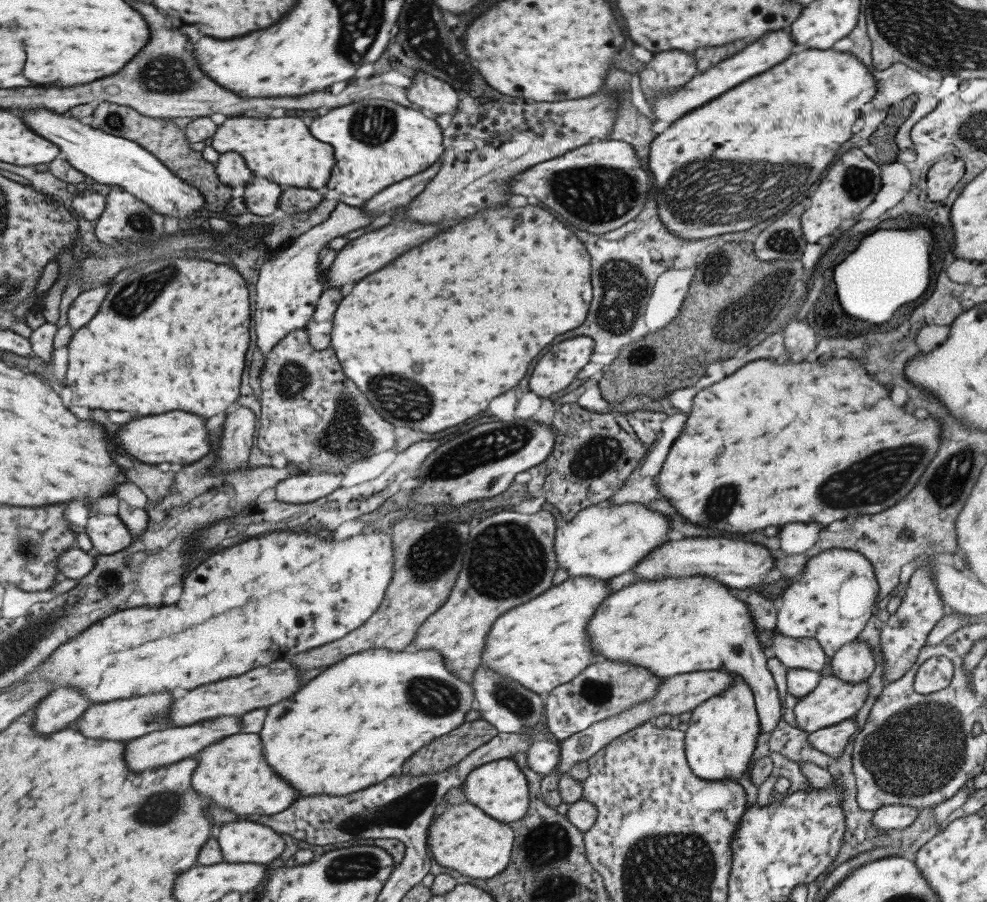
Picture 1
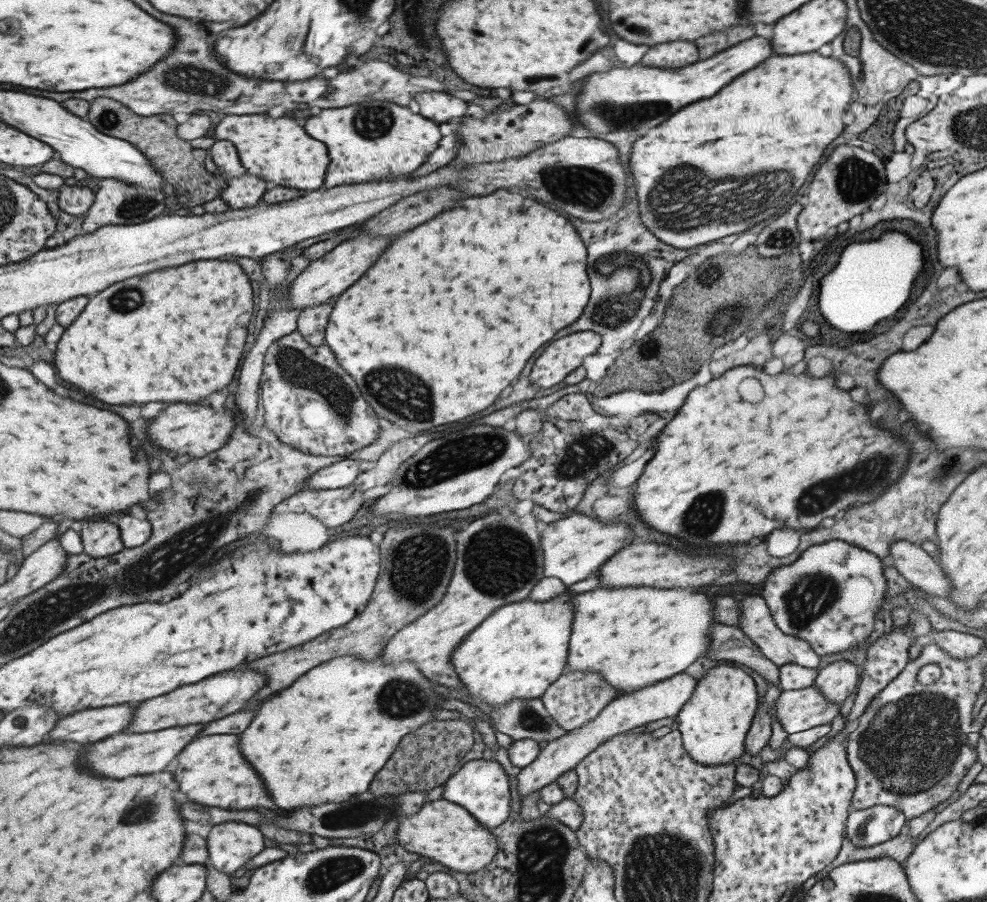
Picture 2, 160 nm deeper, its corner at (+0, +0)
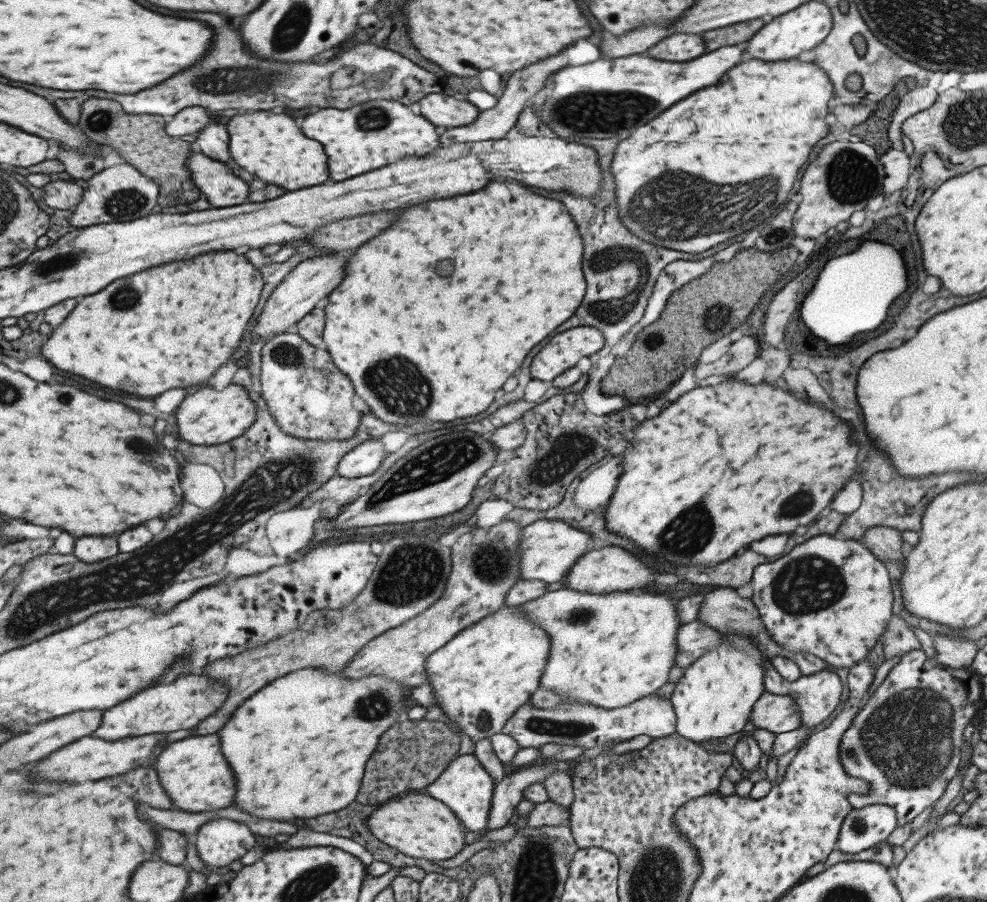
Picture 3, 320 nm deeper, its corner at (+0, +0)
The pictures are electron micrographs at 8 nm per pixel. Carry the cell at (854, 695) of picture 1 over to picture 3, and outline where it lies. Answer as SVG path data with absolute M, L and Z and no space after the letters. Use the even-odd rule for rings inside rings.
M767 692L757 698L748 720L755 729L767 730L773 734L790 732L801 727L795 701L787 695Z

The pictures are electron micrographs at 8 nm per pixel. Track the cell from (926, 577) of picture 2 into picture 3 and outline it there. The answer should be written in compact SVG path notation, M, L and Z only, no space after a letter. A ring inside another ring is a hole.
M870 526L860 538L860 542L871 551L881 562L897 562L902 566L906 553L901 549L900 531L884 526Z

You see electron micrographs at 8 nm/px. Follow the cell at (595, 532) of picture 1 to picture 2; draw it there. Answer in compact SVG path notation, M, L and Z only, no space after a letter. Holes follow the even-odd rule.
M571 512L566 517L540 526L540 547L542 552L542 573L544 577L559 579L568 586L579 582L596 570L619 549L633 542L630 526L626 522L599 522L590 515Z

